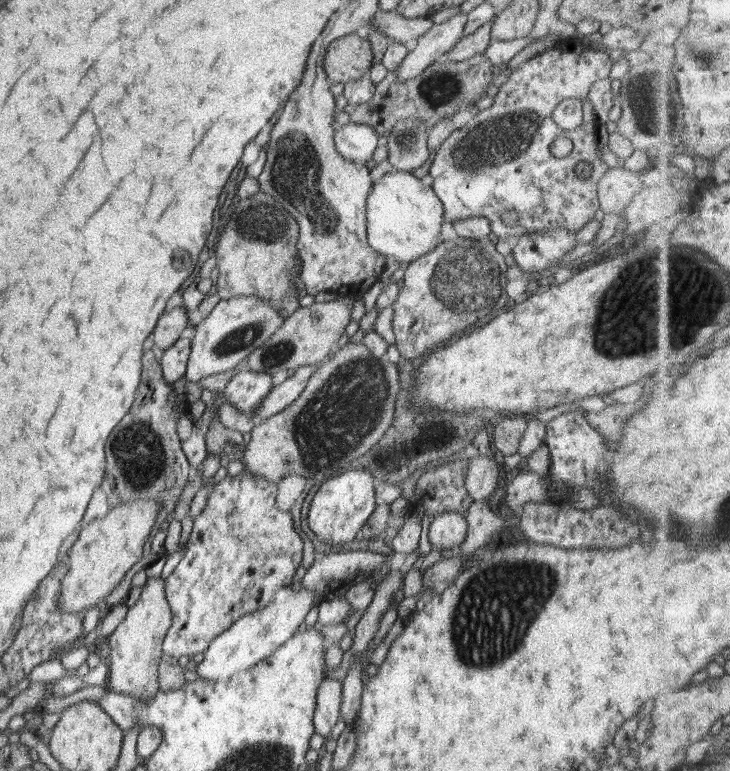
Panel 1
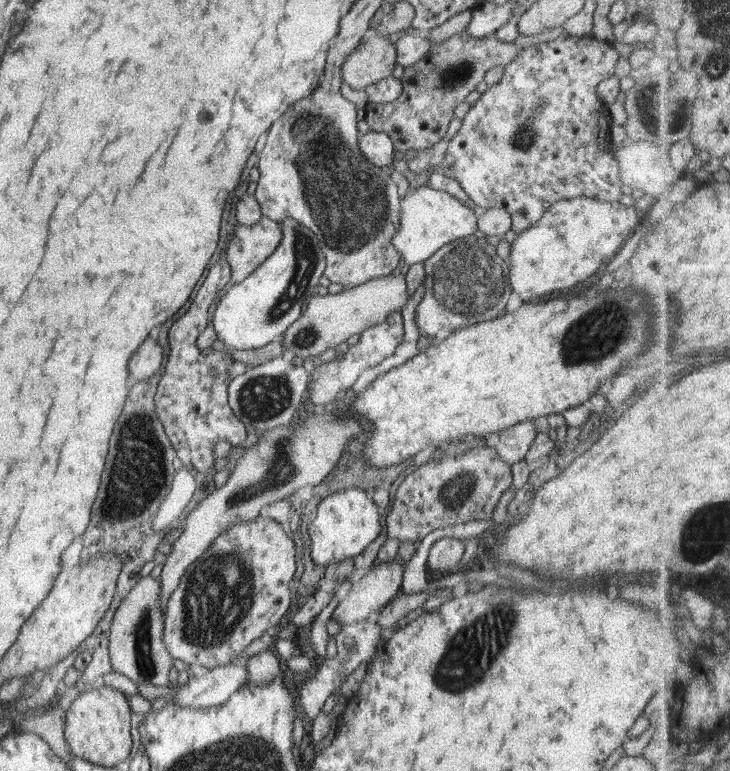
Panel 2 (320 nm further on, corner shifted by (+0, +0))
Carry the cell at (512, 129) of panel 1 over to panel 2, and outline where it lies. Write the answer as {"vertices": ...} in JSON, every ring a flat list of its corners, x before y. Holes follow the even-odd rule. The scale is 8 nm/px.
{"vertices":[[562,34,552,41,540,42,522,49,518,56,504,67,504,76,502,76,502,80,498,84,482,88,483,91,480,98,471,105,461,120,460,129,450,139,440,170,444,175,452,177,459,182,462,190,470,197,470,200,479,211,494,207,504,209,511,216,511,229,515,233,534,226,542,218,544,212,552,206,552,203,558,201,572,199,573,197,588,197,602,202,619,200,622,196,620,187,624,182,624,168,622,159,612,155,611,152,611,124,610,116,608,116,608,106,596,95,598,84,614,75,614,67,619,55,611,43,598,40,591,34,581,37]]}

